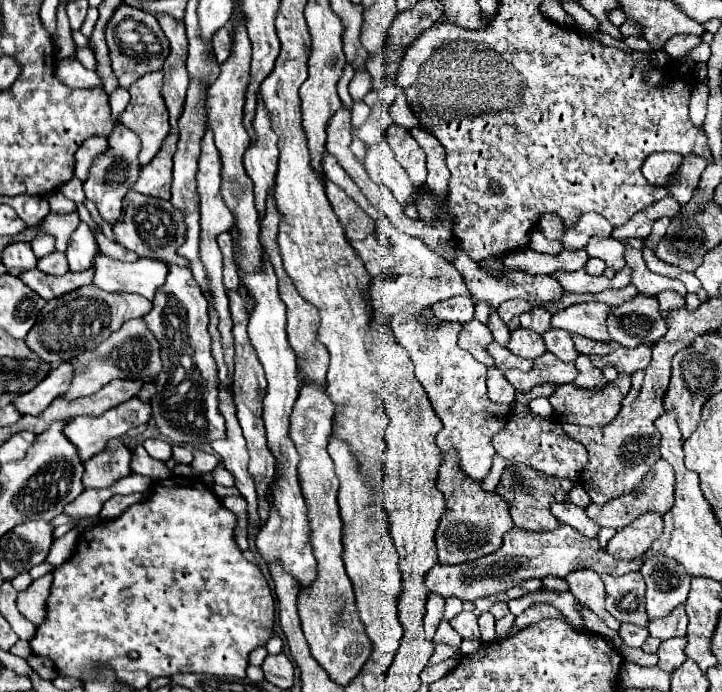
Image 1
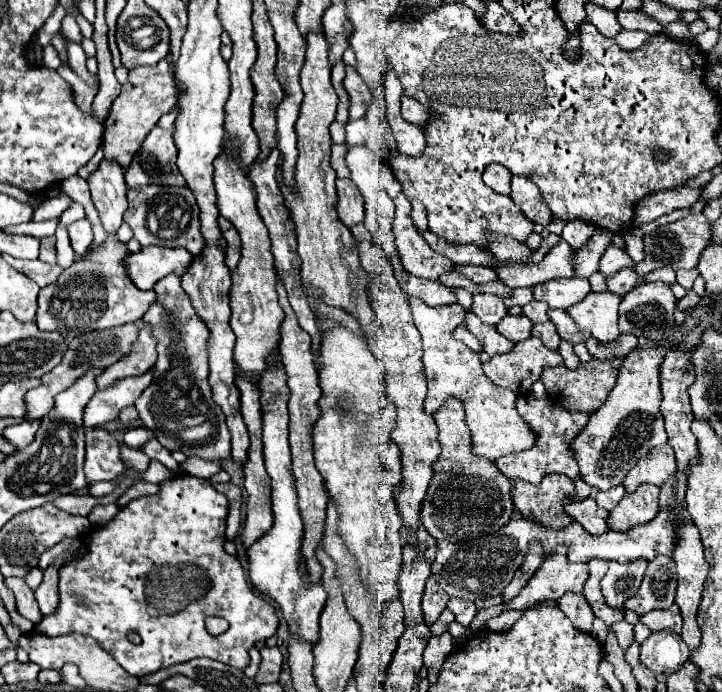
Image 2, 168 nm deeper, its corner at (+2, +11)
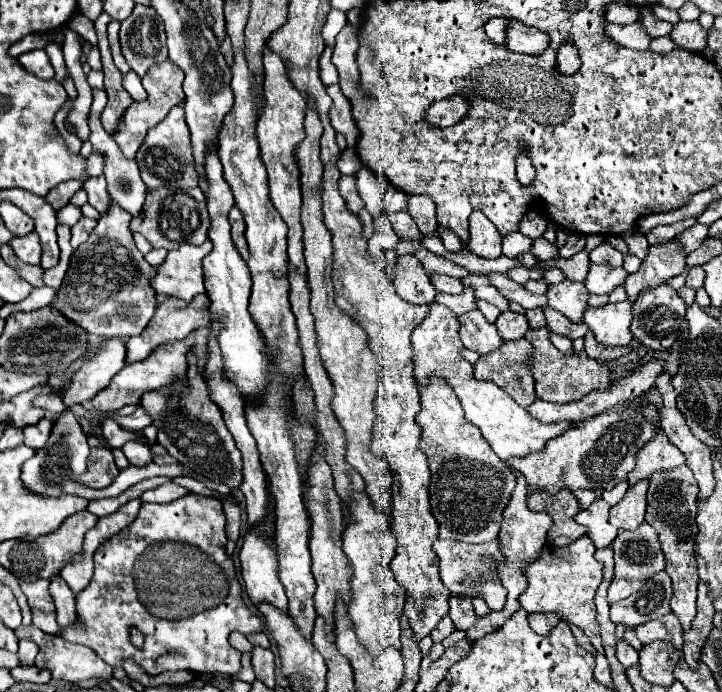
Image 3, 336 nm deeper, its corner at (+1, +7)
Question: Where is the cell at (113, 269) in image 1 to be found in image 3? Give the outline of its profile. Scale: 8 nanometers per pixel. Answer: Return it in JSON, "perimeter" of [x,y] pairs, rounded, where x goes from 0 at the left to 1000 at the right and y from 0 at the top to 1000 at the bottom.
{"perimeter":[[[284,347],[278,355],[251,353],[245,361],[237,361],[231,376],[217,387],[217,399],[209,408],[212,419],[256,436],[265,436],[267,428],[284,422],[278,379],[292,358],[292,347]]]}

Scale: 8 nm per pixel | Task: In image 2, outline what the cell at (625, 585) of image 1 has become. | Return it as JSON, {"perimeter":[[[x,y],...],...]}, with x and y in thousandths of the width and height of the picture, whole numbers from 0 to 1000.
{"perimeter":[[[881,809],[875,815],[845,815],[839,832],[834,835],[834,858],[845,879],[864,879],[864,870],[878,861],[886,850],[895,809]]]}

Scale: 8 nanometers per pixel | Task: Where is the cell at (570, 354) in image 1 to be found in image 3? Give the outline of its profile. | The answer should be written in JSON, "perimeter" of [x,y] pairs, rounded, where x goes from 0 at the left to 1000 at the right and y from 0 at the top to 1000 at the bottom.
{"perimeter":[[[744,474],[744,477],[730,477],[727,488],[738,497],[738,512],[730,523],[738,549],[741,549],[741,566],[749,578],[760,581],[799,581],[805,572],[827,564],[827,561],[841,561],[846,555],[843,549],[843,532],[838,526],[830,526],[827,520],[819,520],[810,509],[805,512],[780,512],[774,509],[763,491],[760,491],[760,477],[758,474]]]}

